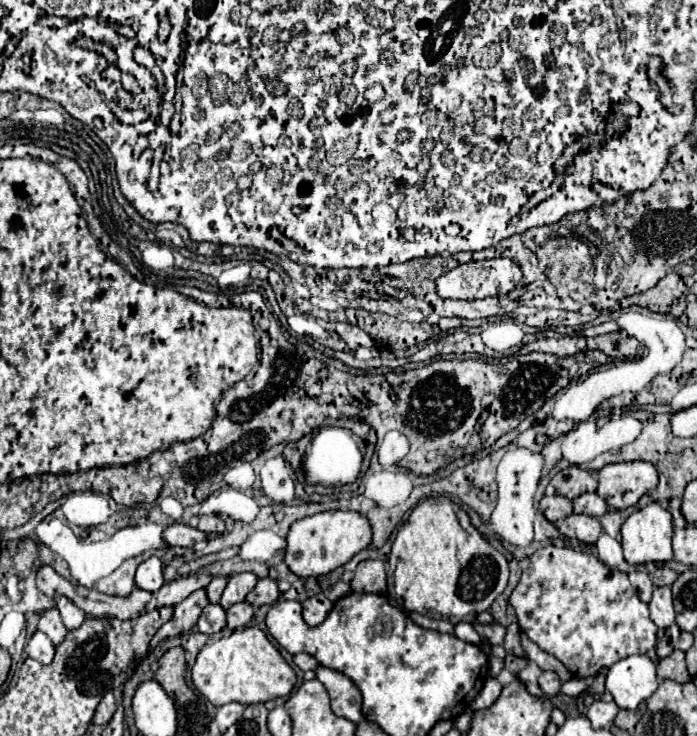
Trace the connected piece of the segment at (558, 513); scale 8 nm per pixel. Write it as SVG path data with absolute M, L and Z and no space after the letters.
M552 495L552 497L542 497L540 501L540 511L548 521L558 521L564 519L572 513L572 501L562 495Z

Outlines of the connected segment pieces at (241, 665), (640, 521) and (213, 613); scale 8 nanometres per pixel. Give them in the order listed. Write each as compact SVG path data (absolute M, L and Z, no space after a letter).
M244 627L220 639L212 639L200 649L192 667L192 683L216 707L232 701L252 705L290 695L296 683L296 673L268 641L262 629Z
M656 501L634 511L620 529L624 559L630 565L672 559L672 515Z
M208 605L198 619L200 633L214 635L220 633L224 627L226 627L226 611L220 605Z

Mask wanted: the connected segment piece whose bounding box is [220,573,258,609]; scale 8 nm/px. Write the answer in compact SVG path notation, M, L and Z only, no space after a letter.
M236 573L228 579L228 585L222 593L222 601L220 605L224 609L230 609L234 603L240 603L244 601L246 593L254 589L254 585L258 583L258 577L254 573Z

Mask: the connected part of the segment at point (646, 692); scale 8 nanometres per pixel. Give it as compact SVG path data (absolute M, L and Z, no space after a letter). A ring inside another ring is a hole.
M648 655L624 657L606 673L606 691L610 691L620 709L636 709L656 689L656 663Z

